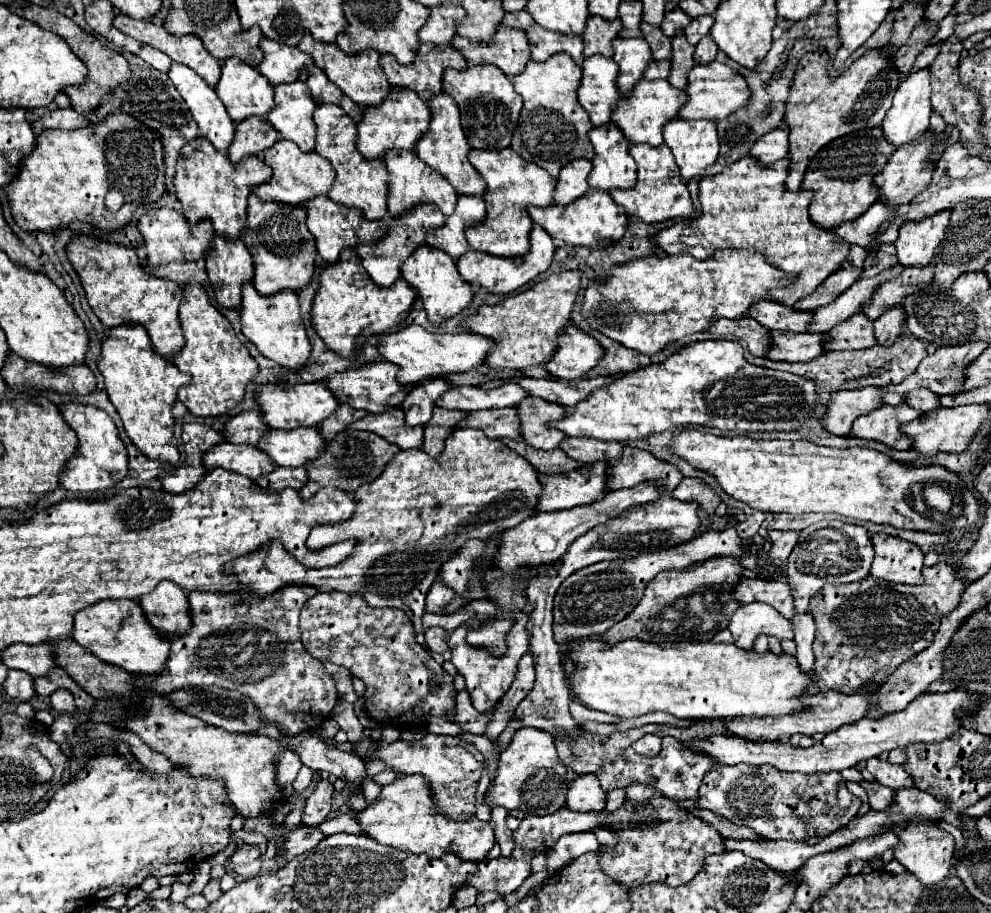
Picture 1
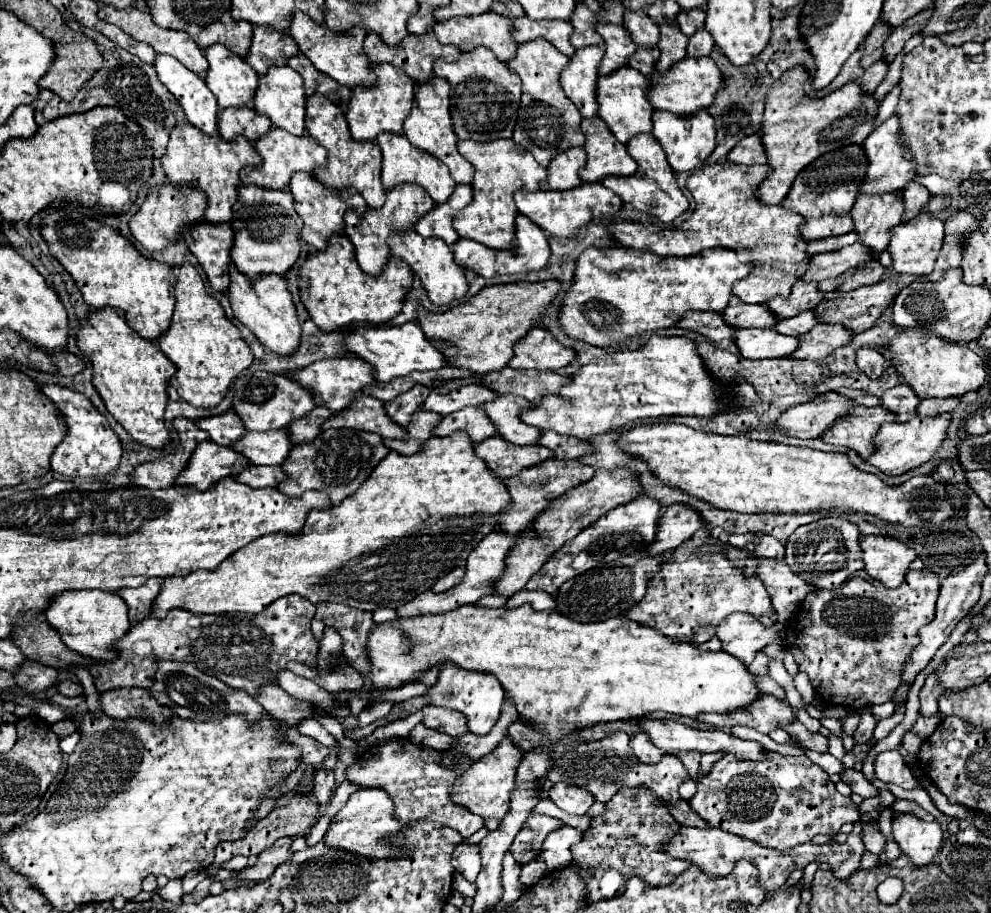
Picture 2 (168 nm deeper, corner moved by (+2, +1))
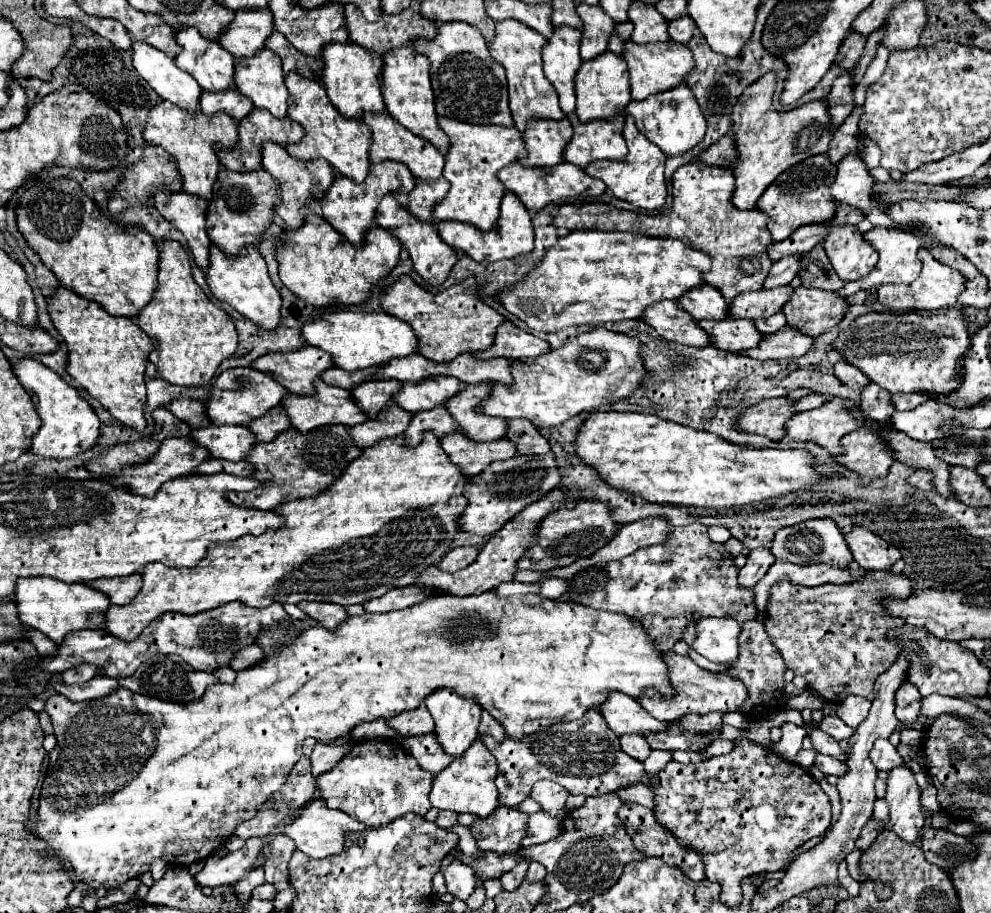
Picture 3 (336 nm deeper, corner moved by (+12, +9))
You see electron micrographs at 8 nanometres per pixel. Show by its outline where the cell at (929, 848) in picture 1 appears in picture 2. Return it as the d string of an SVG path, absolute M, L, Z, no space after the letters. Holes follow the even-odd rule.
M899 813L893 821L893 837L913 865L929 865L941 849L943 829L939 823L925 823L913 813Z

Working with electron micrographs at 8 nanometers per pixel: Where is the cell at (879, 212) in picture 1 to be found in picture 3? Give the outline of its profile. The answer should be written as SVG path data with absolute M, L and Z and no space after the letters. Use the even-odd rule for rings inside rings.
M805 225L805 227L799 227L785 241L779 241L779 243L771 245L769 259L771 261L779 261L779 259L789 257L789 255L803 255L803 253L811 251L817 243L825 241L827 235L829 235L829 227L827 225Z

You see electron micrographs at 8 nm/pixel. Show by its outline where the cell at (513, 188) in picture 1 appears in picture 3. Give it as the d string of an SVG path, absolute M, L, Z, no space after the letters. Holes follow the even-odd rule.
M445 117L439 119L439 125L451 141L443 169L443 177L451 183L451 189L449 195L445 195L445 199L437 205L435 217L439 221L461 221L481 231L491 231L499 219L499 205L505 195L505 187L497 179L497 173L527 155L521 133L513 127L475 127L461 121L445 121Z

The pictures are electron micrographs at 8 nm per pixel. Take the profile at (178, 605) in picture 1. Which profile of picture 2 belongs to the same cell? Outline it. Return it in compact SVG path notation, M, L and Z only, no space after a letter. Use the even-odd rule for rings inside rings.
M151 577L145 585L141 585L141 587L137 587L137 589L131 589L131 587L117 589L117 595L119 595L119 597L127 603L127 607L129 607L129 621L131 621L131 625L143 621L143 619L149 615L151 603L153 603L153 599L159 595L161 583L163 583L163 579Z

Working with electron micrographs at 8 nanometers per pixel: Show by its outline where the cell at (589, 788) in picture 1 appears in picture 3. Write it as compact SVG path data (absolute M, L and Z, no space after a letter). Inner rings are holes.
M537 781L531 789L531 797L537 799L537 803L549 813L549 815L557 815L563 807L565 807L565 801L569 797L569 791L565 787L561 787L559 783L555 781Z

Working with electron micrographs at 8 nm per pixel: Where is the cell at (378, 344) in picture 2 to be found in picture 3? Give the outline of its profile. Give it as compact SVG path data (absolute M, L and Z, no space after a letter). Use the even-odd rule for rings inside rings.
M335 311L323 319L307 321L303 327L303 337L309 345L331 353L337 367L345 371L361 371L371 365L381 365L391 359L409 357L417 353L417 337L413 329L389 315L389 313L357 313L357 311Z

